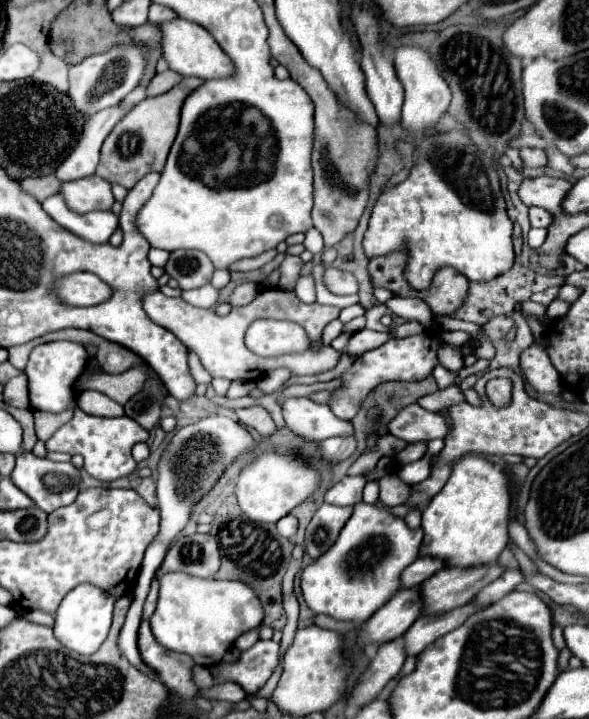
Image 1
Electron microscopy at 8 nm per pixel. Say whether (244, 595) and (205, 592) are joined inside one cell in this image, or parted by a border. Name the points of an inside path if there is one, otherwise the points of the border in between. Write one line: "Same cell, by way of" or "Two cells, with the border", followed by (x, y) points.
Same cell, by way of (227, 597)

